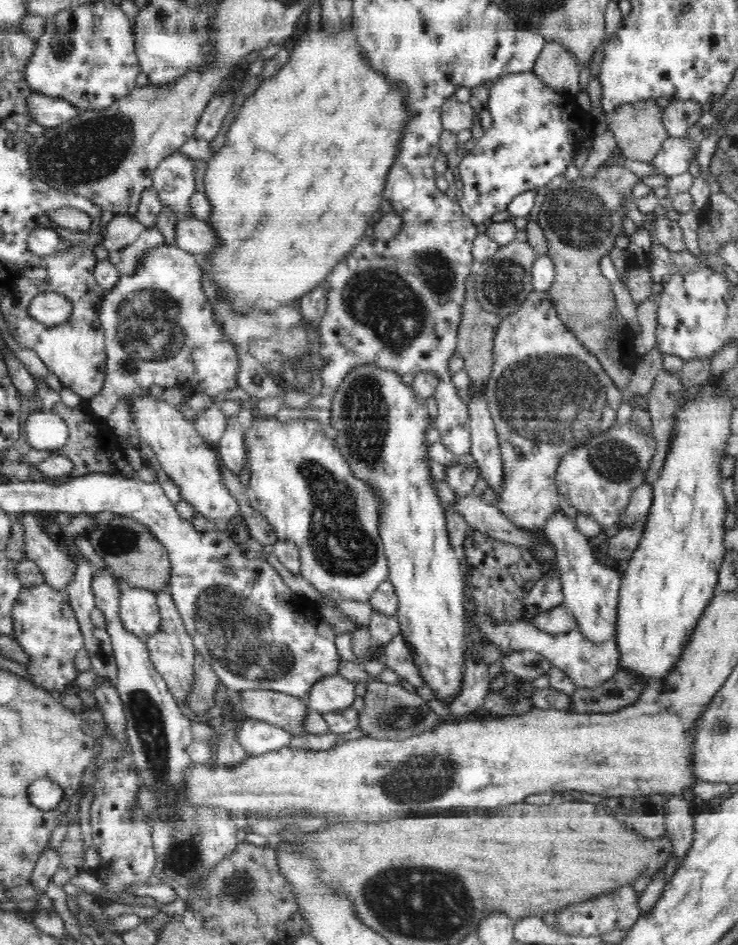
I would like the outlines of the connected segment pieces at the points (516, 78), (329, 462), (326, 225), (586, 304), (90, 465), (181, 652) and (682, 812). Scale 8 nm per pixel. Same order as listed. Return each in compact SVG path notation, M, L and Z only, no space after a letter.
M534 72L502 76L491 84L491 89L485 109L491 114L492 126L483 130L483 135L475 141L471 152L464 152L459 165L463 183L463 196L458 199L459 205L475 225L488 220L496 212L506 210L515 196L537 190L550 183L555 176L564 175L572 160L572 150L576 147L570 117L575 106L573 97L551 90Z
M292 419L290 424L278 424L276 420L258 420L256 424L252 424L250 432L246 434L246 446L248 446L248 460L250 460L250 472L252 478L248 482L246 489L247 499L250 506L257 512L263 514L269 524L276 530L276 534L282 543L292 543L299 549L301 557L301 576L318 591L322 592L334 600L357 600L358 602L367 602L370 594L378 589L378 586L389 580L389 568L387 565L387 557L385 556L384 544L380 537L380 507L379 498L373 492L371 484L356 478L350 470L348 463L334 446L332 440L328 440L324 436L324 428L322 424L312 419Z
M352 24L348 25L346 30L342 30L342 32L331 33L325 32L325 30L316 30L316 32L306 31L296 42L294 46L294 50L292 50L292 56L290 56L290 60L286 62L286 68L282 68L276 76L272 76L270 79L264 80L264 82L259 86L259 88L252 94L252 96L248 96L242 107L240 108L240 112L236 114L234 121L230 124L230 128L226 133L226 141L225 145L212 157L212 161L208 164L208 170L205 176L205 193L210 204L210 217L207 218L207 224L209 224L211 230L213 230L213 234L215 234L215 242L217 245L210 249L205 256L205 264L207 267L205 268L205 274L209 274L209 282L213 282L213 286L222 286L224 288L224 292L226 292L226 296L230 296L232 298L232 308L228 306L228 309L234 310L232 315L244 315L248 316L252 310L248 310L248 308L252 308L252 306L256 306L256 302L258 300L264 300L264 298L270 298L270 300L276 300L278 304L284 304L288 307L288 302L294 302L294 300L298 300L298 298L304 298L304 296L310 294L310 292L314 292L316 288L318 288L318 284L324 282L328 278L330 274L332 274L332 270L336 268L337 264L344 260L346 254L352 251L354 247L362 240L364 234L366 234L366 226L370 226L370 222L377 218L379 212L379 206L382 204L382 200L384 200L384 189L387 182L387 177L389 176L390 170L396 161L396 154L398 154L398 150L400 150L400 138L402 138L402 130L406 128L406 124L408 124L408 120L410 120L410 112L407 106L407 98L405 98L405 92L403 90L399 90L398 85L394 85L394 83L390 83L390 81L386 80L385 76L381 76L375 68L370 66L369 62L365 60L365 55L361 52L361 47L358 46L358 40L354 33L352 33Z
M603 166L598 170L596 177L592 177L590 179L578 177L576 180L572 180L572 182L564 181L559 187L550 191L550 193L540 200L538 208L534 212L534 218L537 223L544 229L544 235L546 235L546 239L548 239L548 252L547 255L550 256L552 262L554 263L555 268L555 279L550 287L550 290L547 290L550 293L550 302L552 306L555 308L555 313L559 317L559 322L562 322L562 326L566 327L566 330L570 331L571 334L584 334L584 330L586 330L586 326L592 326L592 324L596 324L596 322L602 322L602 324L606 324L606 326L612 326L617 331L619 331L622 327L625 326L625 322L620 315L620 312L616 306L616 301L614 299L614 293L612 293L612 282L608 281L604 275L600 272L599 262L603 256L606 254L610 254L614 248L614 239L618 234L625 234L628 238L630 234L627 234L625 230L623 230L622 221L624 217L627 217L627 211L625 208L625 196L629 198L633 198L632 188L636 186L636 184L642 182L642 178L638 177L634 172L631 172L628 168L624 166Z
M62 401L51 410L56 413L69 428L68 440L58 449L59 454L66 456L73 462L72 472L66 479L84 476L90 473L102 472L108 475L122 475L126 478L136 478L136 471L124 459L124 448L117 440L117 434L109 428L106 419L94 415L92 411L84 411L78 406L70 408Z
M167 585L164 590L156 592L158 607L160 607L160 628L153 637L145 640L148 648L151 661L155 669L162 675L162 678L168 685L171 695L175 701L184 709L187 708L186 700L188 693L194 688L194 659L196 656L193 640L187 633L186 627L182 622L182 617L178 612L178 607L174 604L174 599L171 598L171 586Z
M670 798L664 801L663 817L665 818L666 834L674 844L674 852L679 863L681 858L691 849L695 828L690 804L680 798Z

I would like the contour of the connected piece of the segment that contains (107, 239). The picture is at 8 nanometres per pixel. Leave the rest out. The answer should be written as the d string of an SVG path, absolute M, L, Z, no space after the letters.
M114 215L106 225L103 246L106 249L119 251L132 244L147 229L135 215Z

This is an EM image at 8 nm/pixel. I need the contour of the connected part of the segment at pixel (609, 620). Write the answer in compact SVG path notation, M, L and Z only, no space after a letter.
M558 511L554 519L546 524L544 532L557 551L556 565L560 569L564 586L563 605L575 618L577 628L592 643L614 641L619 589L622 586L621 572L596 561L589 539L578 531L576 522L569 520L562 511Z

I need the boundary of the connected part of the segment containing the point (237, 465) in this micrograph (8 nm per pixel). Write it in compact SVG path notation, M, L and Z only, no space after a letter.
M236 416L227 419L224 434L215 447L222 466L239 478L242 466L246 462L246 447L243 446L241 426L235 419Z

